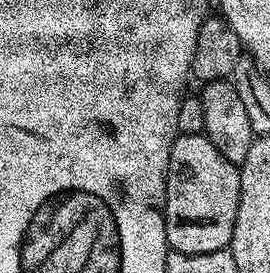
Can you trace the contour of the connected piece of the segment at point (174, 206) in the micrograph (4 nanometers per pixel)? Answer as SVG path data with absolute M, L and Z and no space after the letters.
M177 134L170 148L164 193L164 223L169 247L177 254L205 254L229 249L239 203L238 166L222 156L207 134Z

